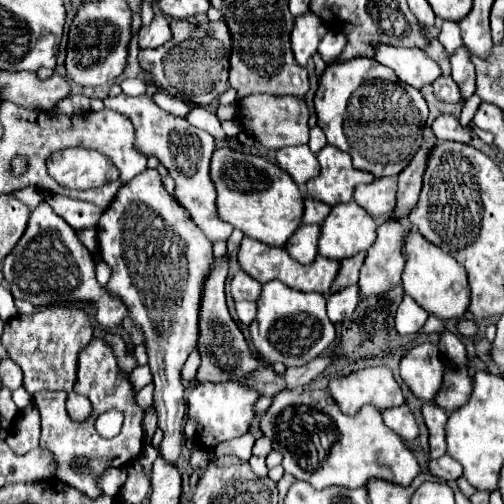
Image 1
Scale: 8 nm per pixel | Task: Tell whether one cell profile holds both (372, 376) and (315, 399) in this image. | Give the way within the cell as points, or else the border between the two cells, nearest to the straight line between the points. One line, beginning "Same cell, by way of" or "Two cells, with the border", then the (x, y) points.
Two cells, with the border (326, 388), (328, 394), (336, 401), (336, 404), (338, 404), (338, 406), (340, 407), (340, 410), (344, 414), (350, 415)

